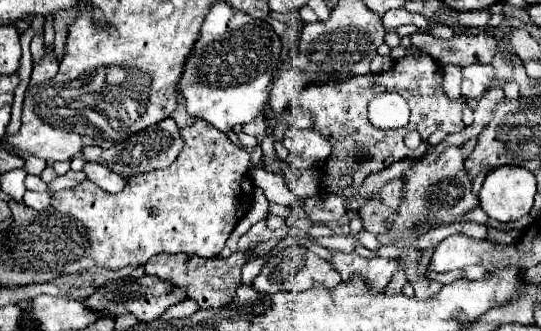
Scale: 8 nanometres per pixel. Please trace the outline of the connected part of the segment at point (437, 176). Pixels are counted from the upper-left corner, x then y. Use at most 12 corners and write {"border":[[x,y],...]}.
{"border":[[460,147],[406,171],[388,233],[418,299],[442,283],[416,275],[418,223],[464,221],[478,207]]}

